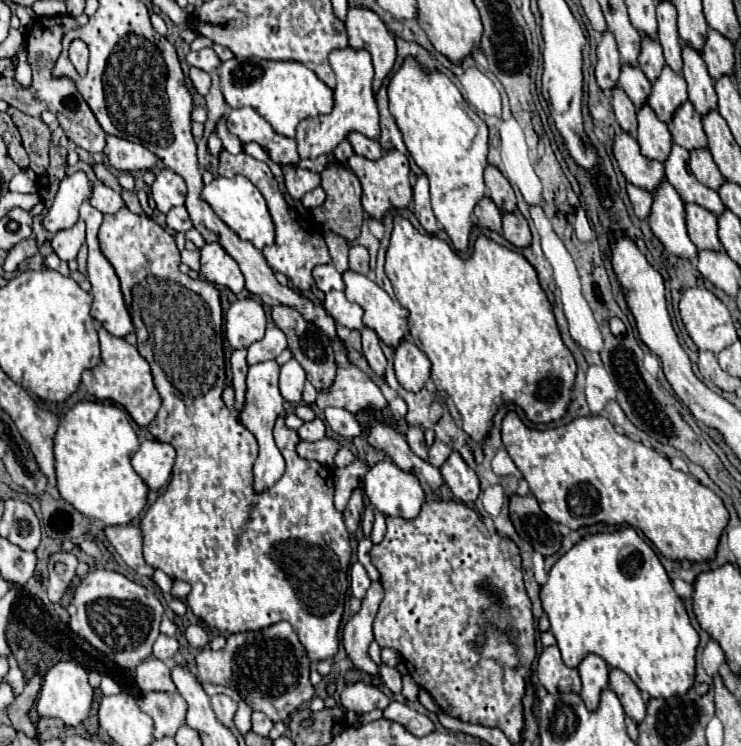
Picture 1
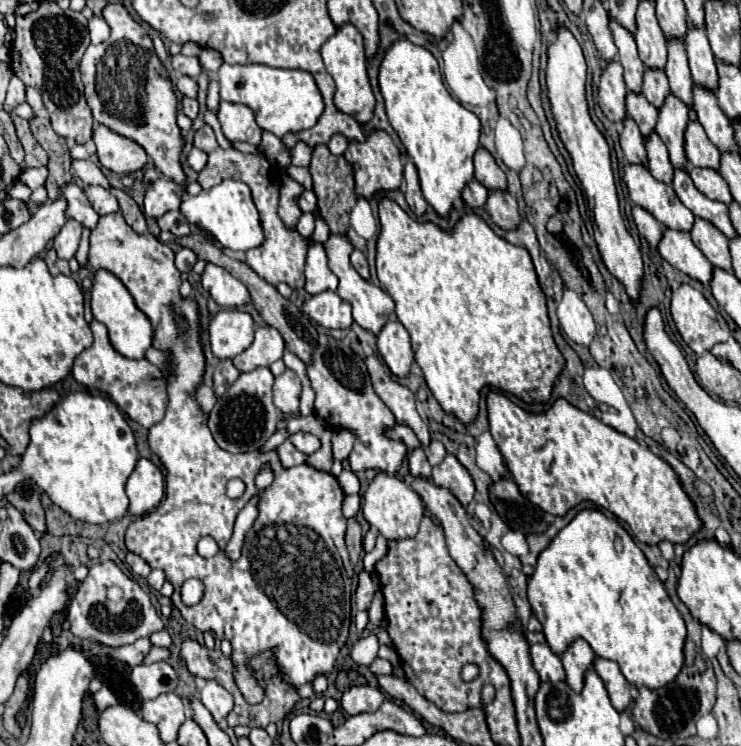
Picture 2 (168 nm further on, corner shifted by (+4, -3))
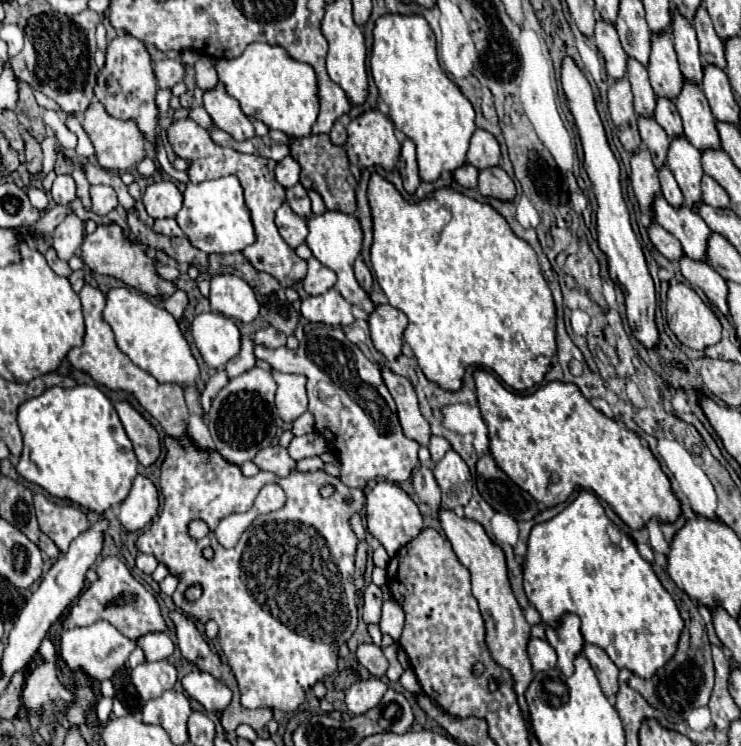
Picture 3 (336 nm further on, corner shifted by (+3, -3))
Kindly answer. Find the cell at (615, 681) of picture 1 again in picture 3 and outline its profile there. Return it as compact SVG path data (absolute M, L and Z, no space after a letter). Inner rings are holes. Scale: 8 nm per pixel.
M586 644L584 646L584 656L590 660L596 678L602 686L602 692L610 698L618 694L618 674L620 670L616 668L616 664L608 658L608 654L602 648L596 648L594 644Z

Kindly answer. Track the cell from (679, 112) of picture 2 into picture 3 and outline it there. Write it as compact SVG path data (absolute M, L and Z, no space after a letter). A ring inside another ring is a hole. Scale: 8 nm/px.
M674 136L670 138L666 164L672 170L676 182L680 184L686 206L690 206L696 212L696 206L702 200L700 178L704 176L702 164L700 164L700 150L696 150L686 140L686 136Z

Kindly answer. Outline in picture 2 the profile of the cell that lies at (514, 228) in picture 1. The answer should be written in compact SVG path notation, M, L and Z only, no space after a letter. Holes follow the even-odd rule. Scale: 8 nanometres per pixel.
M491 190L485 210L491 214L493 222L501 228L513 228L517 222L521 222L517 200L507 190Z

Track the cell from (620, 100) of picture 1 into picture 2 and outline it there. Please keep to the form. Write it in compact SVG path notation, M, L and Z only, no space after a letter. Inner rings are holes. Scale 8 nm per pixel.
M627 118L623 122L623 132L621 132L621 148L629 164L641 164L647 166L647 150L645 150L645 140L637 128L637 124Z

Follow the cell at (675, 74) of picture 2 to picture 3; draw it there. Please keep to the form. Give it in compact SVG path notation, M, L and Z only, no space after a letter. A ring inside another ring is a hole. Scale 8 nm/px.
M684 80L682 92L676 96L676 108L684 122L684 134L692 146L698 150L720 148L720 138L716 132L716 118L708 108L704 92L698 84Z

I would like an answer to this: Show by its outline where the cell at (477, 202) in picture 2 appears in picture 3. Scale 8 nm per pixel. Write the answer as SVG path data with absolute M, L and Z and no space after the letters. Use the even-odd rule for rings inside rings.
M464 164L454 172L454 180L464 188L476 188L478 186L478 170L472 168L472 164Z

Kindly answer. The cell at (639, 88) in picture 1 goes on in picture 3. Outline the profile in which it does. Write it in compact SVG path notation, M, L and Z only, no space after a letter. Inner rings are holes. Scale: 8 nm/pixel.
M638 116L638 128L640 128L640 138L644 146L650 150L654 166L660 168L666 164L664 156L668 152L668 134L664 128L652 118L652 116Z

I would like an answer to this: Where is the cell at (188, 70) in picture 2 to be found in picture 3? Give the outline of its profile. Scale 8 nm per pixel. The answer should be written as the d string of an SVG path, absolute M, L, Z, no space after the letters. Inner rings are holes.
M168 58L162 60L162 62L156 62L154 72L156 72L160 88L172 88L174 84L182 82L184 76L186 76L184 64L178 62L178 60L168 60Z

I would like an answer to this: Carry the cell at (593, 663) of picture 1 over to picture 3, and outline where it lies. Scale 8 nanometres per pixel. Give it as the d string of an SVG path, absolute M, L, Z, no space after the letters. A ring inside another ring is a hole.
M568 614L564 618L564 624L558 630L548 628L548 626L544 628L546 628L548 642L558 654L558 668L564 672L564 676L572 676L574 660L578 654L582 654L582 648L584 648L584 638L580 632L580 618Z

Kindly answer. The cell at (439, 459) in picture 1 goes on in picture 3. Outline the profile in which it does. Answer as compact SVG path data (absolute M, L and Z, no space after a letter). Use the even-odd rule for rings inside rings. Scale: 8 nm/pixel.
M432 436L430 444L428 444L428 450L430 450L430 454L432 454L432 460L438 462L438 460L442 460L444 454L450 450L450 442L448 442L446 438L436 438L436 436Z

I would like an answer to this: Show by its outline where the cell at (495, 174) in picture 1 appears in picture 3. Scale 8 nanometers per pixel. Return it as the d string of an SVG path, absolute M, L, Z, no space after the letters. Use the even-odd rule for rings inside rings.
M476 130L474 132L474 136L470 140L468 162L472 166L476 166L478 170L500 164L500 146L490 132L486 132L486 130Z

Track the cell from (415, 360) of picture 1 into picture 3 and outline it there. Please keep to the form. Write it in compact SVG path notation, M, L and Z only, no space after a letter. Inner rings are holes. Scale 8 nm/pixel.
M380 304L368 318L368 324L374 348L384 354L386 360L396 360L402 354L402 334L408 326L404 312L392 308L390 304Z

